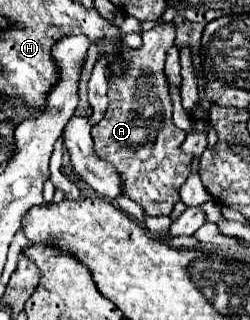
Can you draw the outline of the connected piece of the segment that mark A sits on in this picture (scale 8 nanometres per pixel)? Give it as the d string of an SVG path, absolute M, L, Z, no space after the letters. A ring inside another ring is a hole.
M173 23L153 27L151 31L143 33L143 43L139 49L125 47L121 55L125 55L125 75L117 75L117 79L109 79L109 107L105 111L105 117L93 125L93 145L95 153L99 159L107 161L117 169L121 175L121 187L123 195L135 201L137 205L143 207L147 215L169 215L173 205L179 199L179 187L185 183L187 175L191 173L191 161L193 155L187 155L181 151L181 143L187 137L185 131L177 129L175 123L171 121L171 111L173 111L173 101L169 95L169 81L163 71L167 49L171 49L175 39L175 27Z

